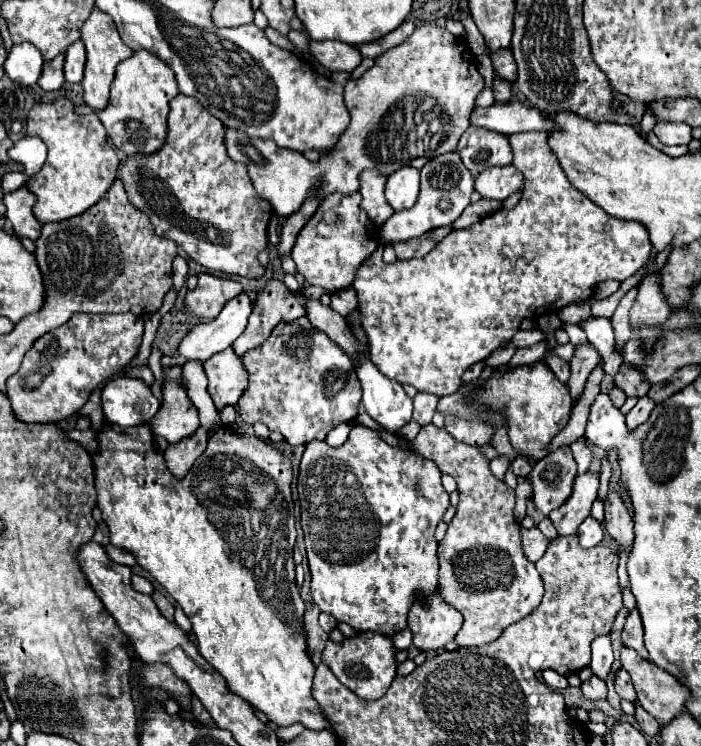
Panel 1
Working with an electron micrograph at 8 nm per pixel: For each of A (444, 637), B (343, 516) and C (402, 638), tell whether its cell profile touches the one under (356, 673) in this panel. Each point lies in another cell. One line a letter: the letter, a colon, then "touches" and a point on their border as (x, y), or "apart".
A: apart
B: touches (375, 632)
C: touches (393, 643)

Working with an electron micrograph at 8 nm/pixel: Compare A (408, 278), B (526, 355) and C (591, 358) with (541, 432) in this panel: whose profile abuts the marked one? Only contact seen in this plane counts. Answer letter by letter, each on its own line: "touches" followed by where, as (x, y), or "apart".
A: touches (452, 392)
B: touches (523, 364)
C: touches (570, 393)

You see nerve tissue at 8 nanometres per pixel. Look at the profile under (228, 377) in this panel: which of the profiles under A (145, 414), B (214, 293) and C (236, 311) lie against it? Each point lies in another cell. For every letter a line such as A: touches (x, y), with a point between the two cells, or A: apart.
A: apart
B: apart
C: touches (216, 353)

